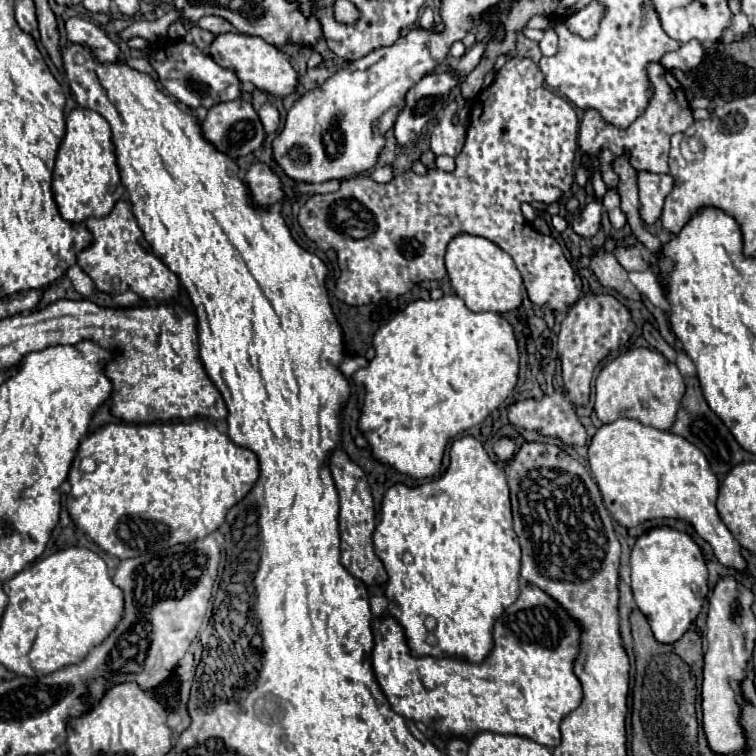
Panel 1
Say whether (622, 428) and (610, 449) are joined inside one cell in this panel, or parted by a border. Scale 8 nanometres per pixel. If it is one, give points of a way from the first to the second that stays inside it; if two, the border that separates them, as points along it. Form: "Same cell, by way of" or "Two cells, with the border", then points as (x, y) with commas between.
Same cell, by way of (618, 438)

